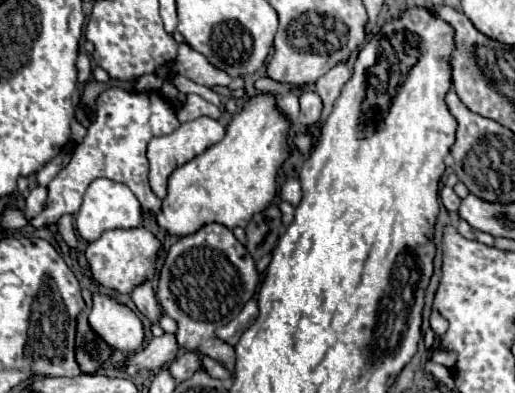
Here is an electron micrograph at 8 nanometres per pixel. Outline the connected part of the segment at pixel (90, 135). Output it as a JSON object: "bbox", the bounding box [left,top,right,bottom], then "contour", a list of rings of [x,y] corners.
{"bbox":[29,87,179,229],"contour":[[[117,87],[103,91],[97,97],[97,105],[99,107],[97,107],[95,123],[87,129],[85,139],[73,151],[71,161],[47,185],[49,207],[29,221],[33,227],[41,229],[47,223],[57,223],[57,219],[65,213],[77,213],[77,209],[81,207],[85,189],[89,187],[91,181],[99,177],[107,177],[111,181],[127,185],[135,193],[143,209],[149,209],[151,213],[159,213],[161,199],[151,191],[147,181],[149,163],[145,157],[145,149],[151,137],[169,135],[179,127],[173,107],[159,93],[153,93],[153,99],[151,99],[149,95],[137,95]]]}

